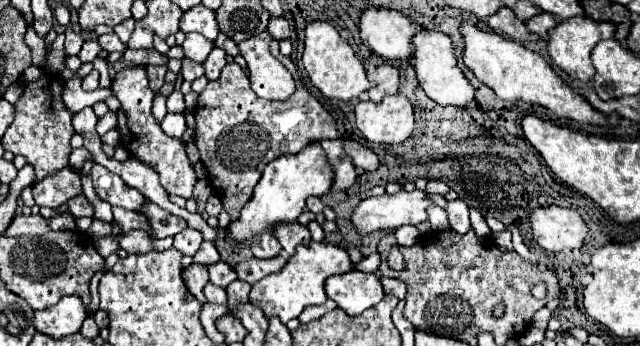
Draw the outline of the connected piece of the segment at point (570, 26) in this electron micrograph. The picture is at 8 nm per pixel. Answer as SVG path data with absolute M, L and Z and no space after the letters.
M575 16L575 18L569 18L569 20L557 24L549 32L547 50L549 50L549 56L553 58L553 62L561 70L565 70L571 78L589 82L595 76L595 66L591 64L591 50L597 46L597 42L613 38L613 36L615 36L615 26L611 22L595 22L585 16Z

